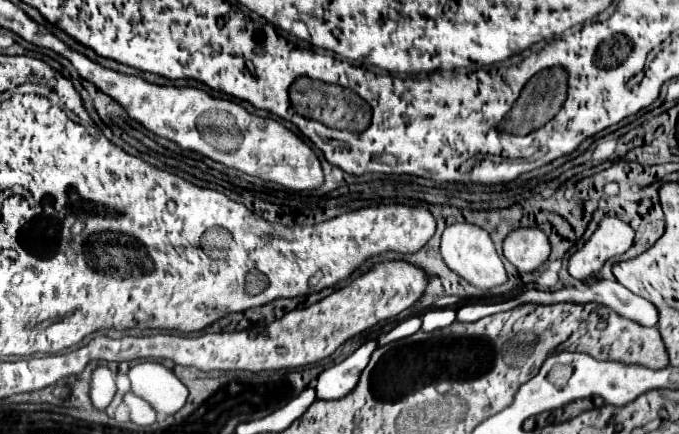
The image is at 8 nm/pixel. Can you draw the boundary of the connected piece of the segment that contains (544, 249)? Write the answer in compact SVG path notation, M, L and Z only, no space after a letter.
M539 227L515 229L503 241L503 255L519 273L533 273L547 261L549 253L549 239Z

